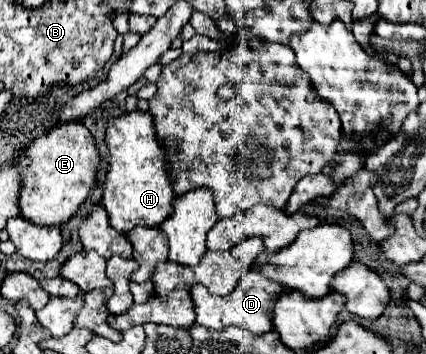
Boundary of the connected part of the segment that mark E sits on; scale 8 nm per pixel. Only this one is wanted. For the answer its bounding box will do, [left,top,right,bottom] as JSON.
[18,123,98,225]

